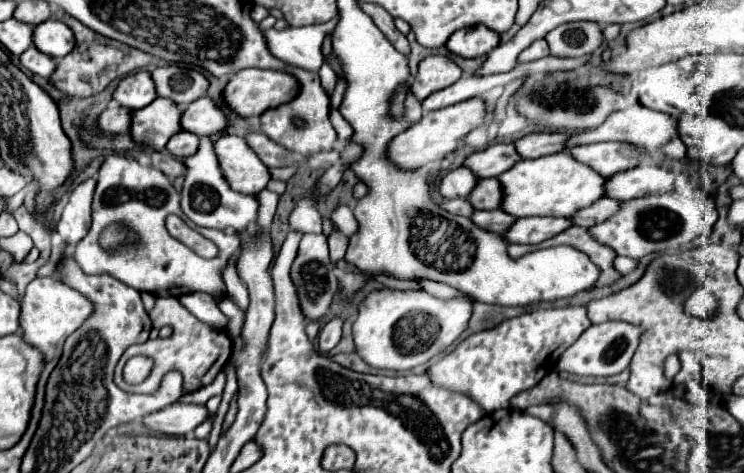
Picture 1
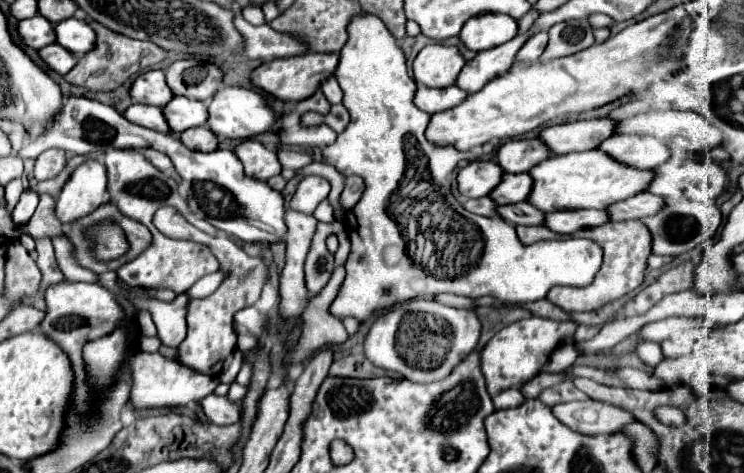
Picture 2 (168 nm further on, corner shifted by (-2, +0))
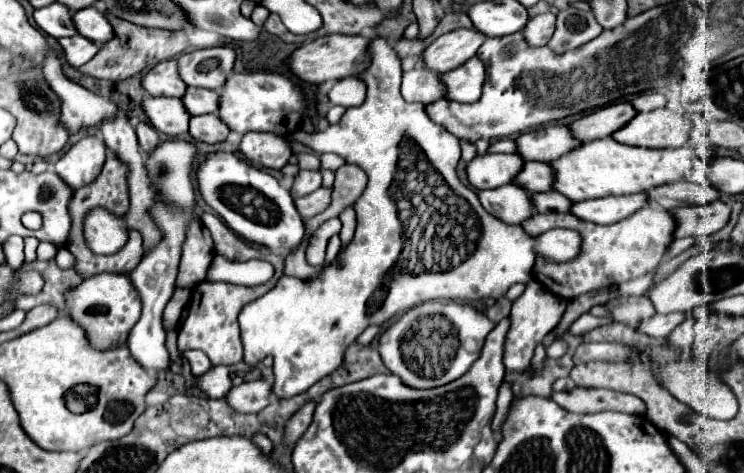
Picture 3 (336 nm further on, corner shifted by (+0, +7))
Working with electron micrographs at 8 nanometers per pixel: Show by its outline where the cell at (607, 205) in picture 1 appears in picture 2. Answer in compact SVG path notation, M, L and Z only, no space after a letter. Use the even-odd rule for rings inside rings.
M640 193L634 195L630 199L624 199L622 203L614 203L608 207L612 221L620 221L620 219L642 219L642 217L650 217L656 215L662 207L664 207L666 199L652 195L652 193Z

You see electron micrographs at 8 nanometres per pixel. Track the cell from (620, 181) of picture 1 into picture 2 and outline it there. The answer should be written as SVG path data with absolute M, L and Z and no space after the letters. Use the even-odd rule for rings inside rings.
M666 161L656 169L654 183L650 183L650 193L670 197L670 199L694 199L694 201L714 201L724 193L728 185L728 173L714 161Z

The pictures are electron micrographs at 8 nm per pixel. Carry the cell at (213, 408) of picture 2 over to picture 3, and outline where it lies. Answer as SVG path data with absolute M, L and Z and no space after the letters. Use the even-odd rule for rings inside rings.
M252 380L242 382L240 386L232 386L230 392L224 396L226 404L242 414L248 412L260 412L268 406L270 398L270 384L266 380Z

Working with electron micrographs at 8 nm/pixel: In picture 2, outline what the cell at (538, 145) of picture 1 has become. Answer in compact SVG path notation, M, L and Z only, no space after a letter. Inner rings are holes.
M588 119L574 121L564 125L546 127L540 133L540 139L554 151L554 155L572 153L572 151L590 151L596 149L598 143L612 137L616 129L614 119Z

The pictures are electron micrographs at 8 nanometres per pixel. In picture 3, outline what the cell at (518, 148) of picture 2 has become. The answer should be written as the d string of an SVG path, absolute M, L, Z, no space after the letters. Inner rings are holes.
M544 124L538 130L524 132L516 138L516 152L524 156L524 160L538 162L556 160L576 146L578 140L574 140L570 130L560 124Z

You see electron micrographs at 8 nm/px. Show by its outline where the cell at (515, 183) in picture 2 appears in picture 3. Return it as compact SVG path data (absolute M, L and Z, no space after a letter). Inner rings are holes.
M524 162L524 168L518 172L514 184L528 188L528 192L546 192L552 188L552 168L546 162Z

